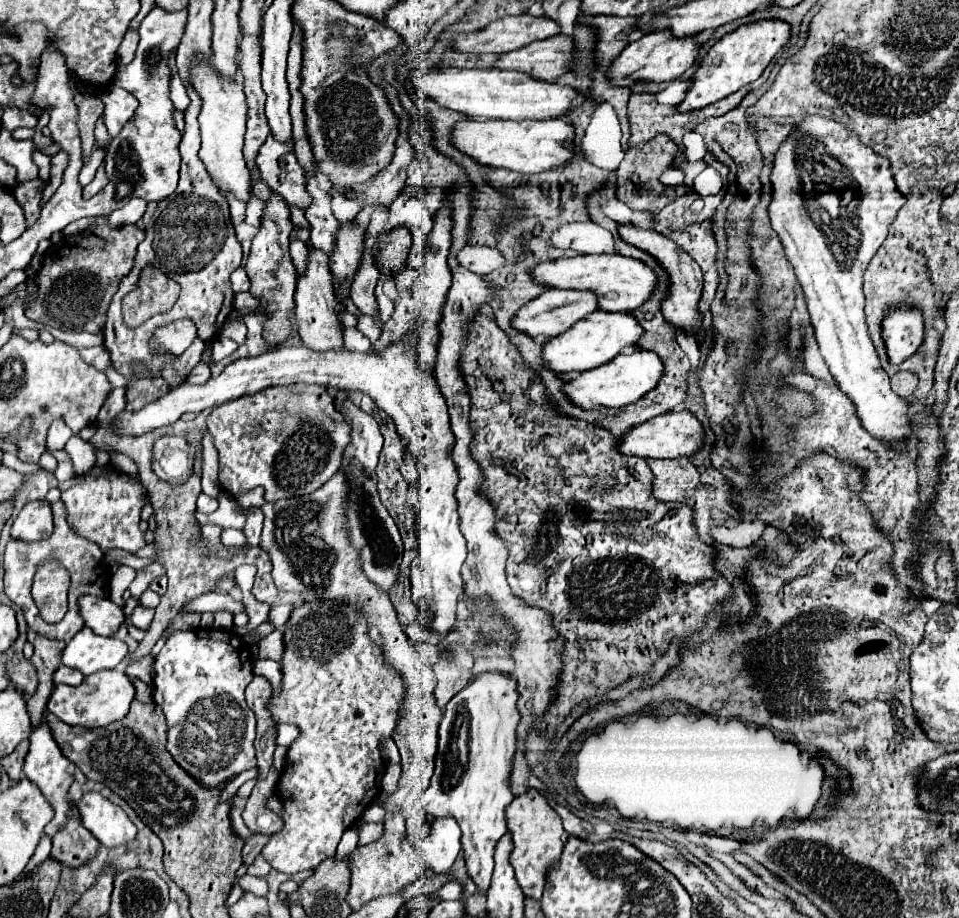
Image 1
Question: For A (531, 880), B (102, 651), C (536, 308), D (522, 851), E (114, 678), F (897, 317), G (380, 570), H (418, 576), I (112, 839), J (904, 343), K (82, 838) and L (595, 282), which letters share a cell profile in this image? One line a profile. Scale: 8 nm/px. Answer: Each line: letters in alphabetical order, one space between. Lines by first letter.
A D
B
C
E
F J
G
H
I
K
L

